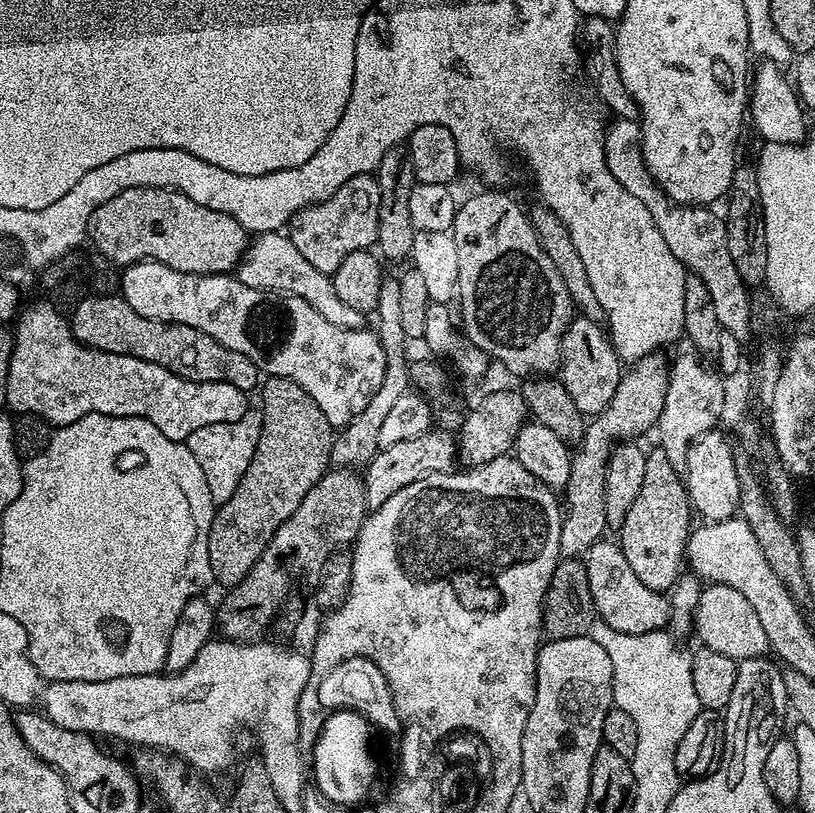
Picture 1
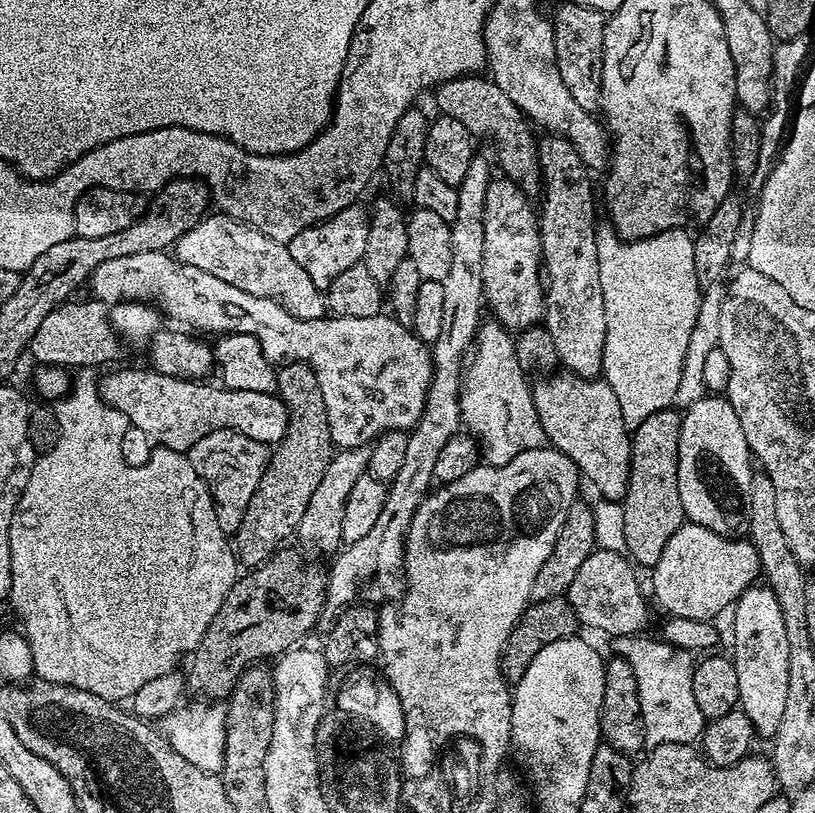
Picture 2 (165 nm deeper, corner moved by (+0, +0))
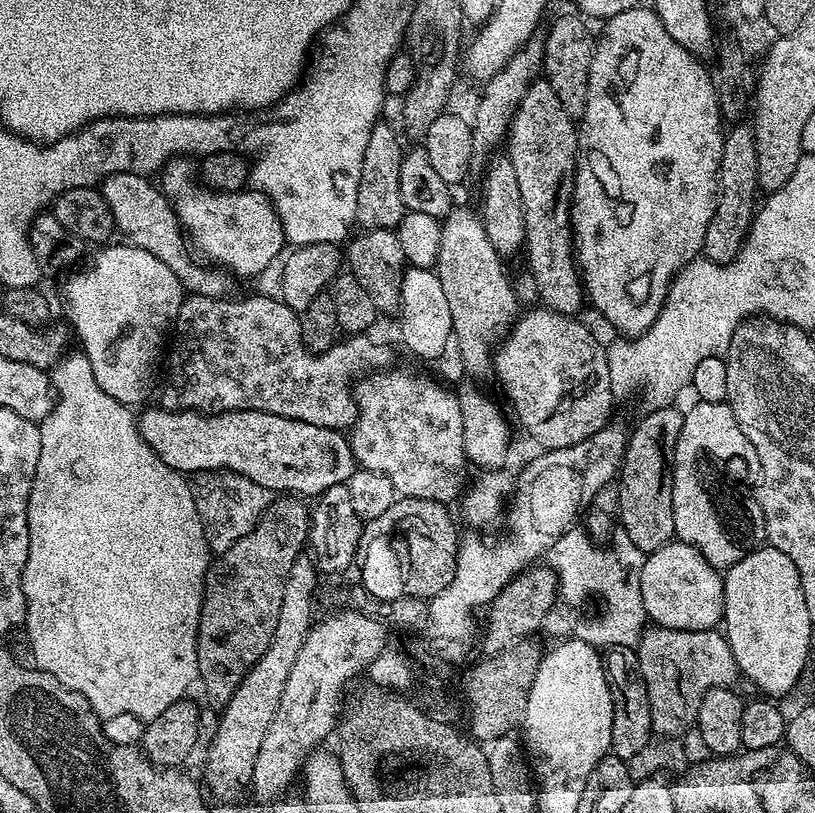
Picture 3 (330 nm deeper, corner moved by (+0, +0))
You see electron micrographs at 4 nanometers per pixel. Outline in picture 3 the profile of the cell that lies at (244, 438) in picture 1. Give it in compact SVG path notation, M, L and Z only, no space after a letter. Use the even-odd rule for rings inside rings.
M202 472L191 479L191 494L203 522L211 553L220 555L255 528L274 499L268 488L258 486L240 473Z

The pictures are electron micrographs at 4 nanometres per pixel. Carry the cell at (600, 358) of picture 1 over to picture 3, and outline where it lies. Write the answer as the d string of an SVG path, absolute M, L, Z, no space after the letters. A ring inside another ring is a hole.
M547 79L533 80L518 102L518 110L512 119L506 141L506 155L514 166L518 178L518 191L522 193L524 215L524 247L528 252L527 271L537 283L539 303L545 308L561 312L564 316L576 316L580 307L585 307L586 297L576 266L576 254L572 247L572 191L576 185L576 153L578 151L578 124L573 116L562 110L558 94L548 85Z

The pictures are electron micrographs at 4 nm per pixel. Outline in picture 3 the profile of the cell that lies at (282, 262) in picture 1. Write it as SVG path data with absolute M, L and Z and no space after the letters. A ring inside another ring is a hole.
M119 172L107 176L102 182L102 191L106 198L106 206L110 206L110 214L116 223L115 231L121 232L123 239L135 248L154 254L180 279L189 293L198 296L227 297L234 283L233 277L227 271L216 266L195 264L188 257L189 245L186 243L186 233L176 217L172 204L165 199L163 191L147 176L139 176L133 172ZM156 187L156 188L155 188ZM185 244L185 245L184 245ZM208 267L208 268L203 268Z

